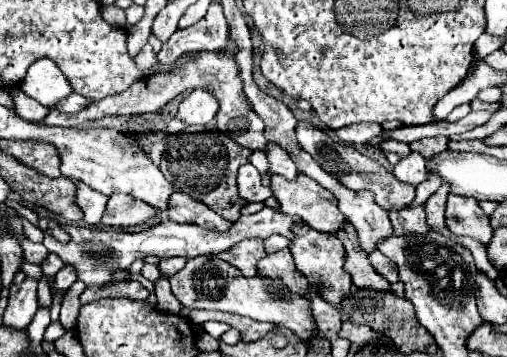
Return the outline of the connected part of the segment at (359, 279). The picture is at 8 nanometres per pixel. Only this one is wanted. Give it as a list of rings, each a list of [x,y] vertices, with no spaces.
[[[349,224],[349,228],[343,228],[343,232],[337,234],[337,238],[343,242],[343,246],[347,250],[347,264],[345,264],[345,268],[351,274],[353,284],[357,288],[371,288],[375,292],[391,292],[389,280],[385,280],[371,266],[369,254],[361,248],[355,228],[351,228],[351,224]]]

